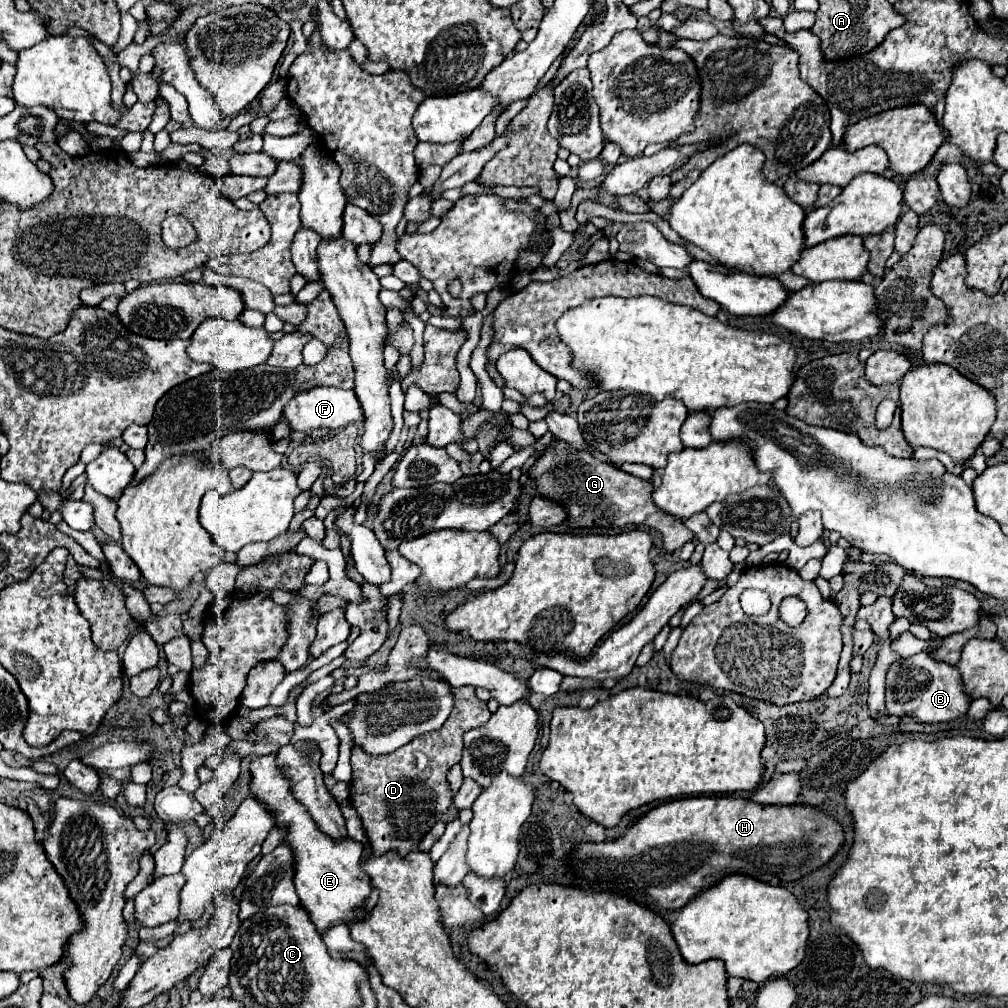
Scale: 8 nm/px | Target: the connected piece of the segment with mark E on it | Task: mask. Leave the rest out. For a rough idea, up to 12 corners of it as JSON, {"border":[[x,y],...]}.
{"border":[[276,752],[250,762],[294,856],[294,886],[318,932],[354,922],[370,894],[364,846],[324,834]]}

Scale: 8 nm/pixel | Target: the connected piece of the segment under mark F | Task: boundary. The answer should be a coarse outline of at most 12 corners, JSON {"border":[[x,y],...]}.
{"border":[[312,388],[284,408],[292,430],[360,426],[354,390]]}

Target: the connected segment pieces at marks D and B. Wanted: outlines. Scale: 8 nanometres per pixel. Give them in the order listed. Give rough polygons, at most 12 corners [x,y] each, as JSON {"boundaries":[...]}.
{"boundaries":[[[452,688],[440,730],[382,756],[352,748],[348,802],[376,856],[406,856],[452,804],[462,734],[486,724]],[[926,652],[896,660],[886,710],[920,722],[962,714],[954,666]]]}

